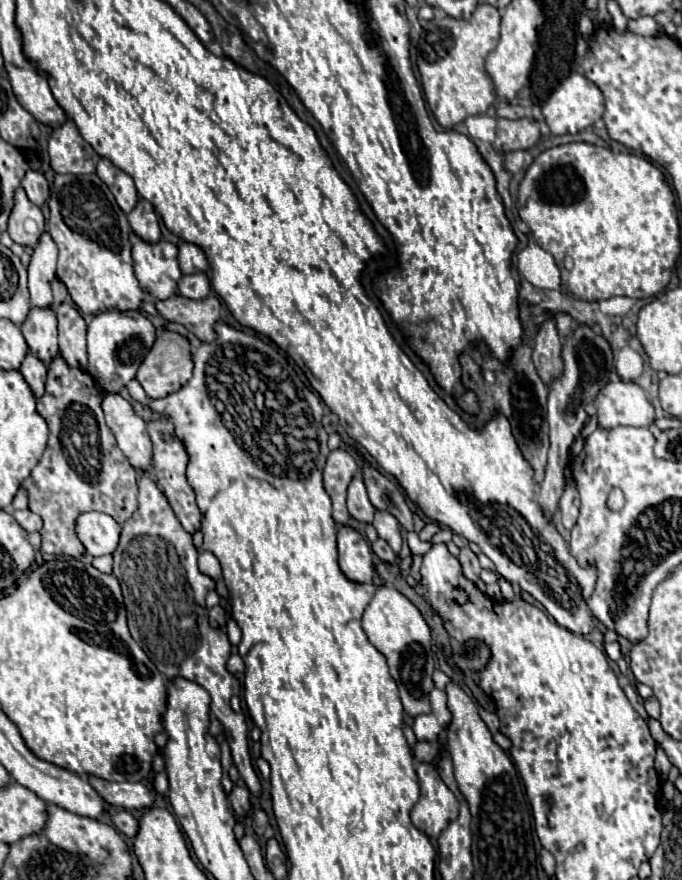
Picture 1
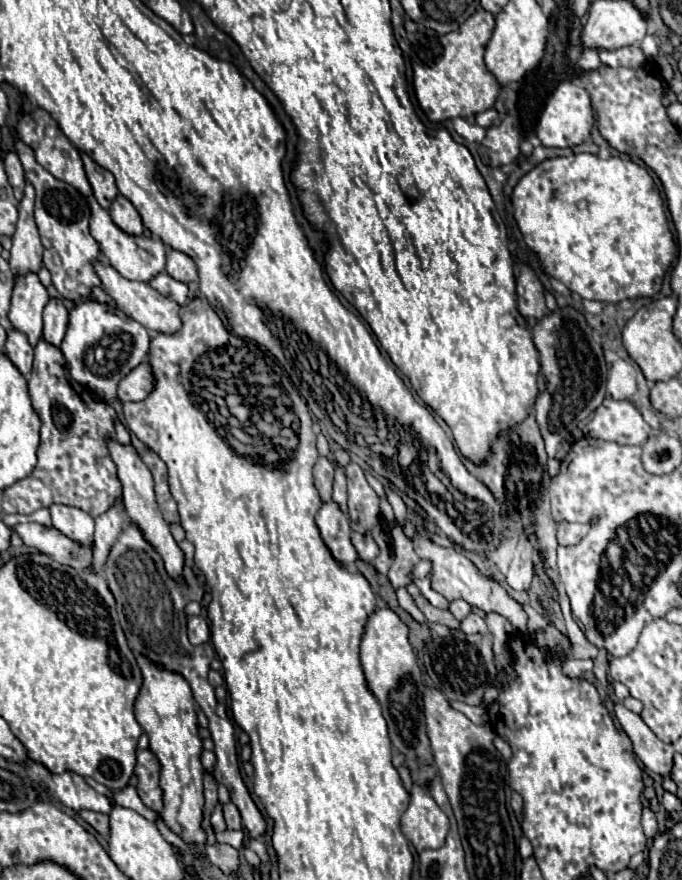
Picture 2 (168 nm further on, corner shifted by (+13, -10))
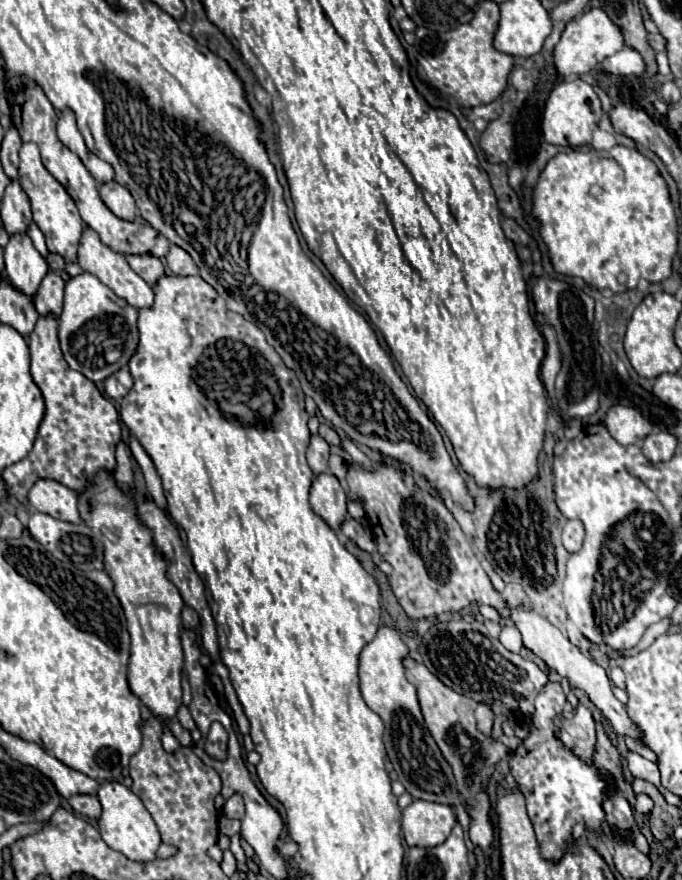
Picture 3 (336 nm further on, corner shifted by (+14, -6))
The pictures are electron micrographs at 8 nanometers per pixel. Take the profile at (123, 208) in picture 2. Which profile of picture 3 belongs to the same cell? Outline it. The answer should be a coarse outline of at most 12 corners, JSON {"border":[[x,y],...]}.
{"border":[[110,180],[100,184],[102,202],[122,220],[136,218],[132,194]]}

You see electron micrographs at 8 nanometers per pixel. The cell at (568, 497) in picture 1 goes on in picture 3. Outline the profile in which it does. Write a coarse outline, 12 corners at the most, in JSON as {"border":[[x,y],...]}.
{"border":[[568,520],[562,530],[564,548],[578,552],[584,540],[580,520]]}

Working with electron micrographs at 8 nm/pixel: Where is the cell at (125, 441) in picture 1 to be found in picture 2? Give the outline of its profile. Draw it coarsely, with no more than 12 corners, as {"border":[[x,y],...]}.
{"border":[[107,438],[131,522],[179,578],[185,558],[157,508],[149,468]]}

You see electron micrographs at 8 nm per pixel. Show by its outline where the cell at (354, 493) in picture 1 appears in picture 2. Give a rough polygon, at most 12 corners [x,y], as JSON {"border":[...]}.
{"border":[[339,466],[333,484],[333,502],[347,514],[345,472]]}

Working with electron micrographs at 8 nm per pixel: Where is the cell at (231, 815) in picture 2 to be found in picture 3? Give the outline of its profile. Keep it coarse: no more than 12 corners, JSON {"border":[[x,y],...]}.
{"border":[[234,794],[224,804],[228,818],[244,816],[244,800]]}

